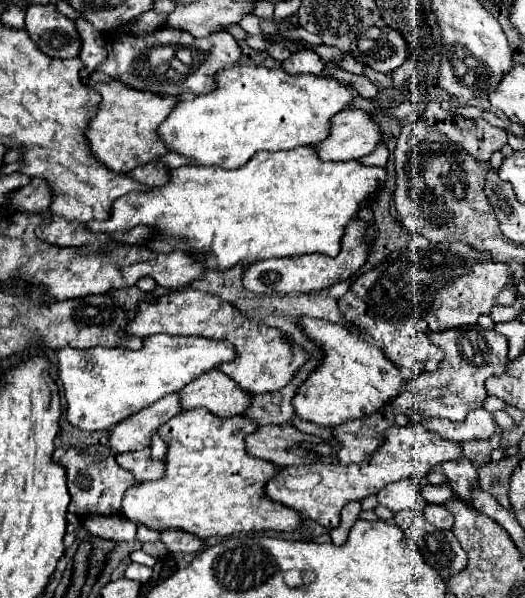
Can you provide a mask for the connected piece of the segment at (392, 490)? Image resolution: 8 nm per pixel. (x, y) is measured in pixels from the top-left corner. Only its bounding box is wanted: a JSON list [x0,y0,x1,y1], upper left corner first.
[377,479,427,513]

